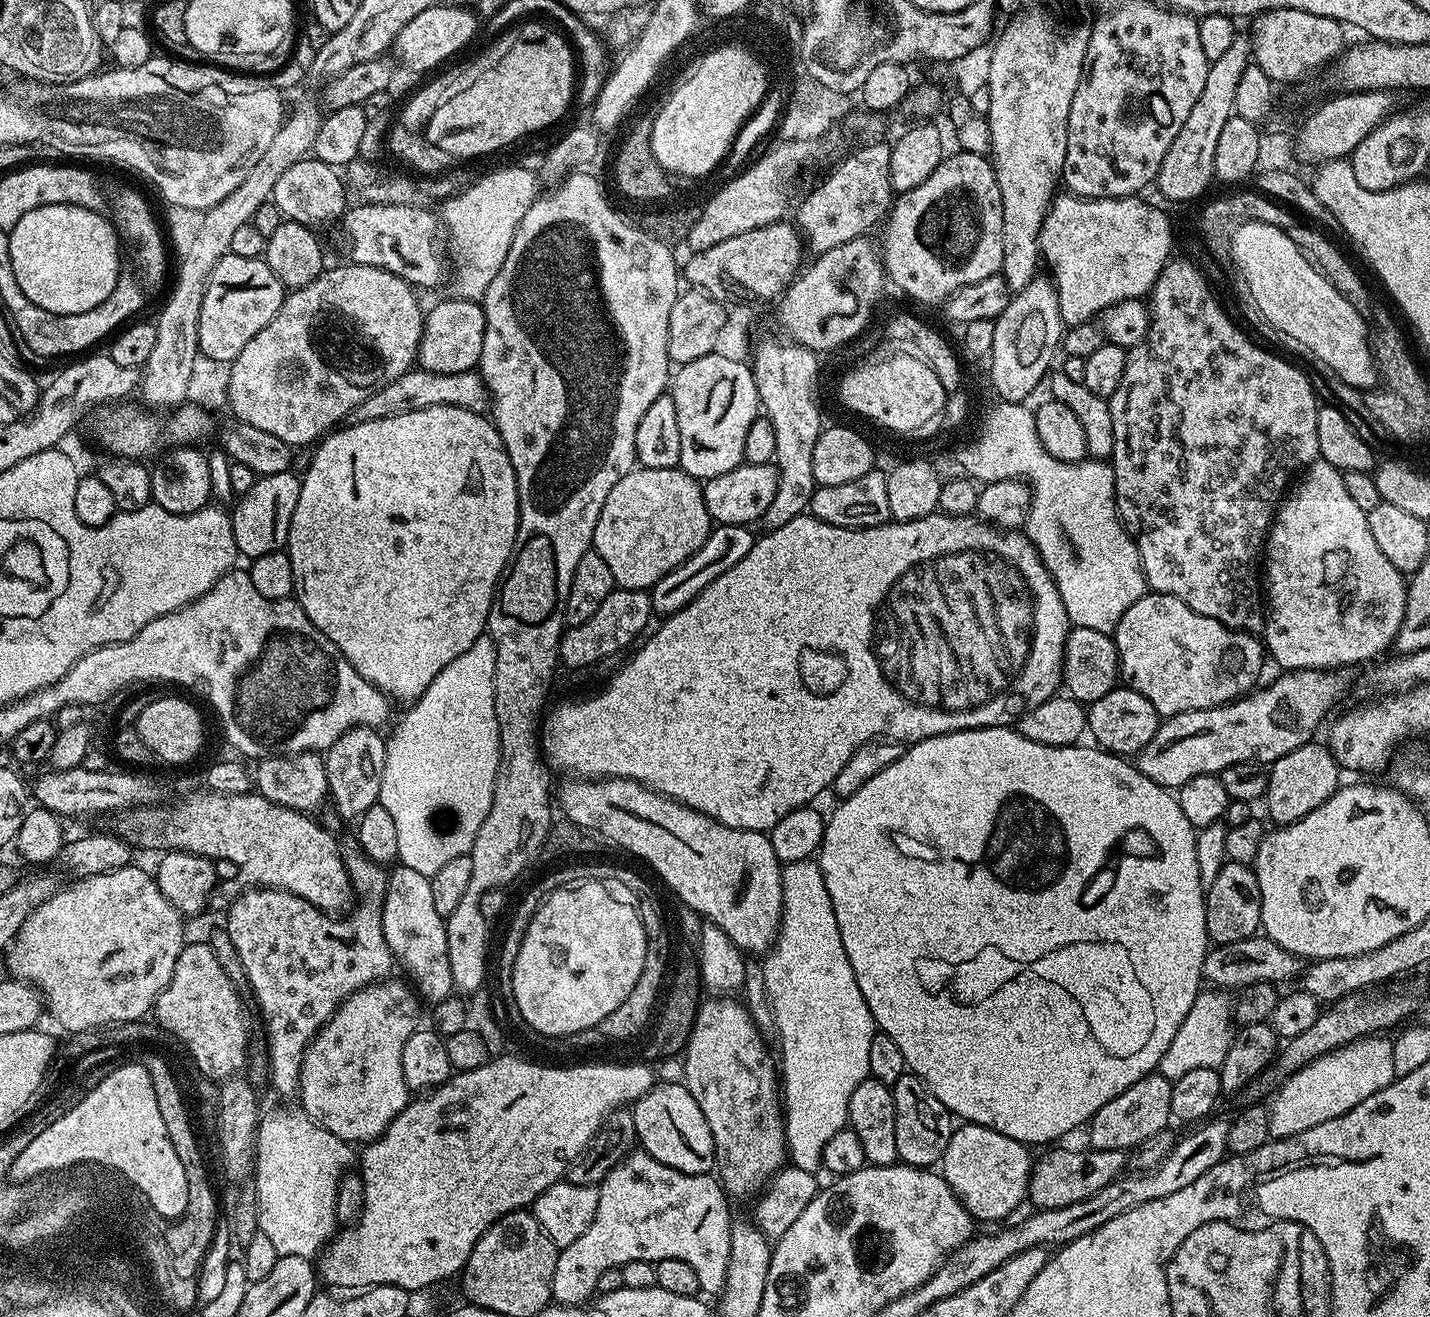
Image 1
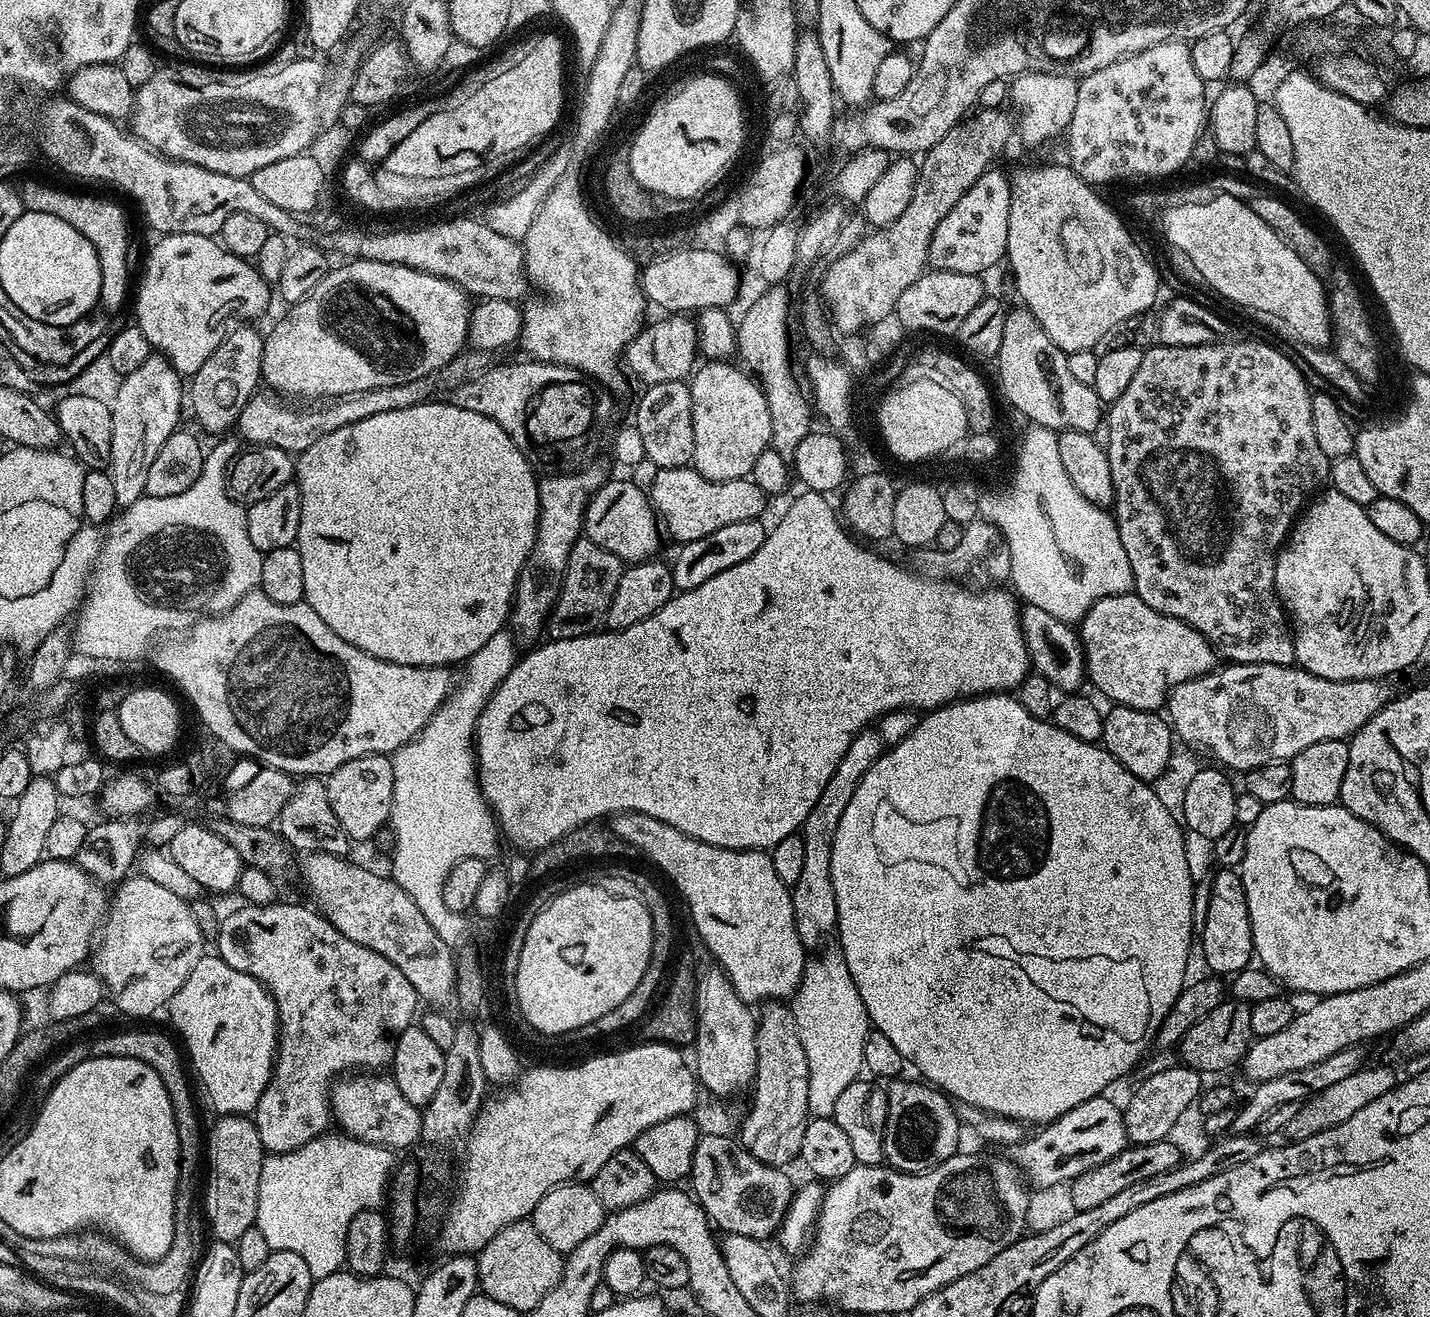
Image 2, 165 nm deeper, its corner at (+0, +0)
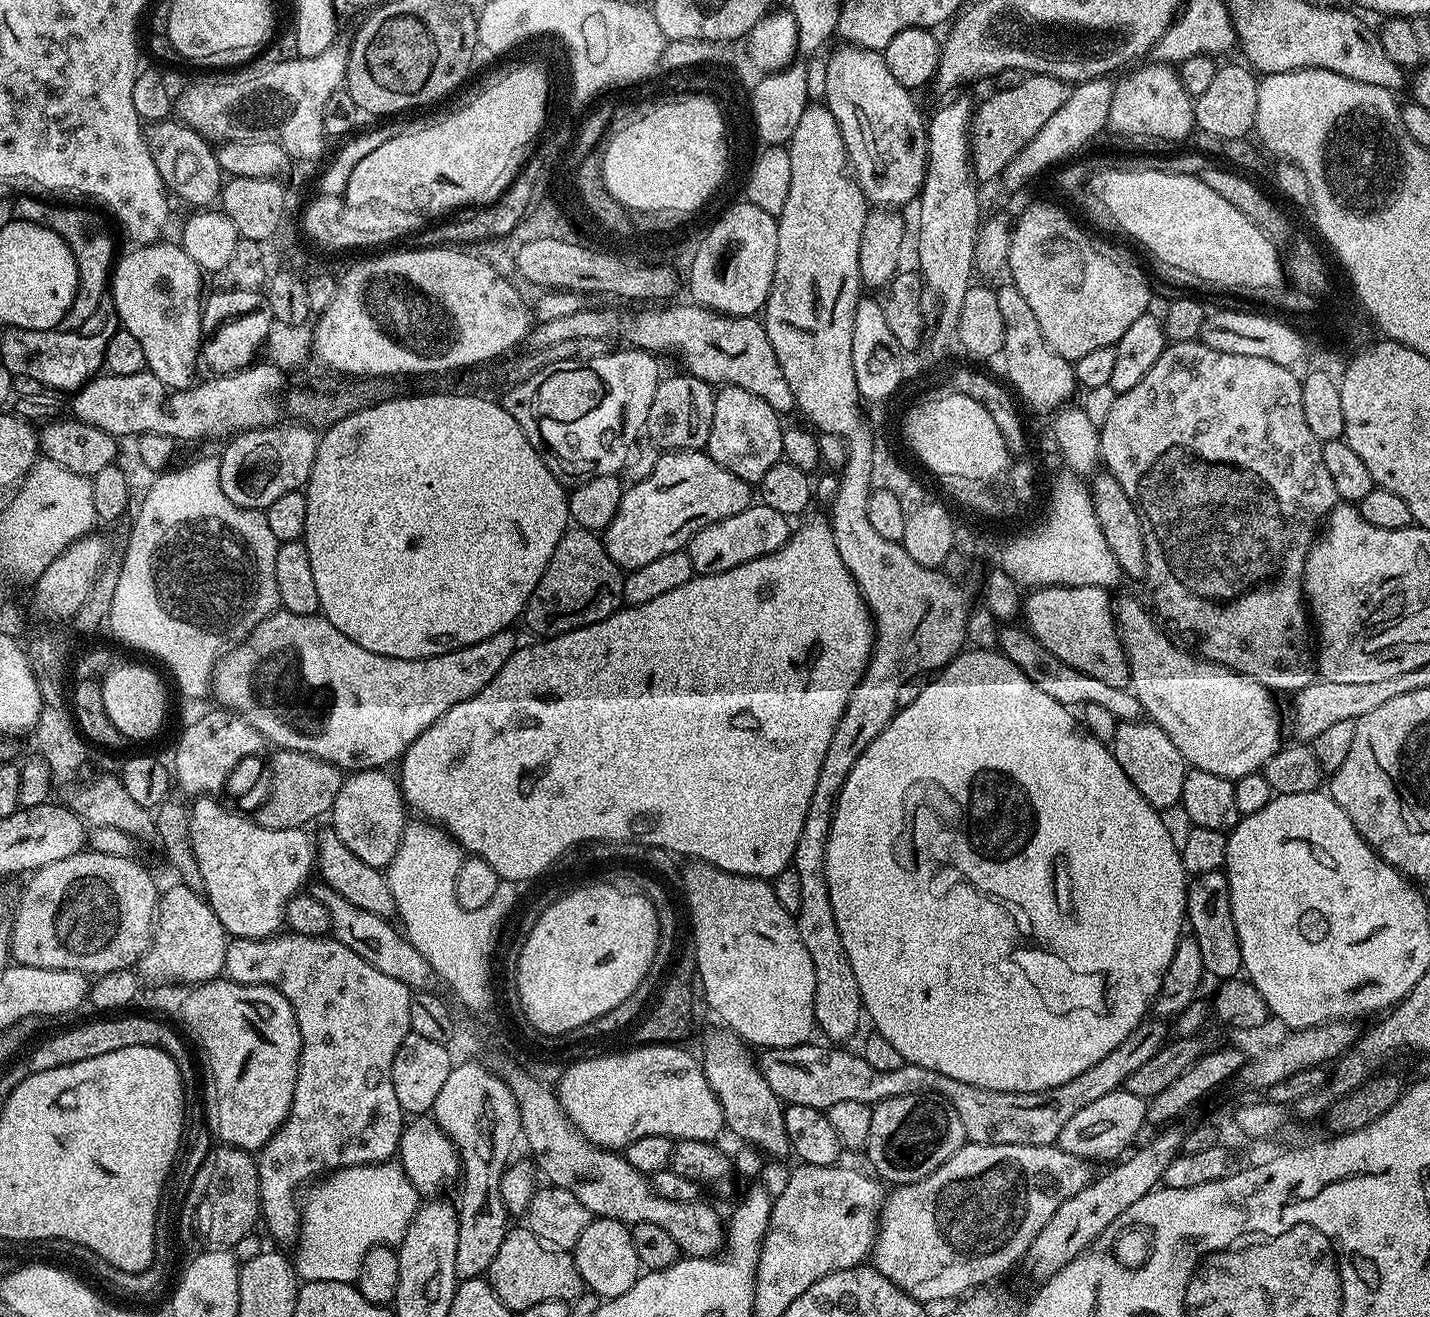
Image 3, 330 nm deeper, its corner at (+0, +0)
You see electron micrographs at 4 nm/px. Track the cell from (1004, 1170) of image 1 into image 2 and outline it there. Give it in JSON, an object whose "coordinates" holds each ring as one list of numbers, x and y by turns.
{"coordinates":[[1101,1094,1074,1106,1074,1110,1043,1125,1037,1131,1040,1132,1037,1136,1029,1135,1011,1149,1010,1159,1026,1177,1029,1185,1042,1189,1060,1181,1071,1182,1077,1176,1086,1174,1086,1170,1094,1170,1094,1166,1110,1162,1110,1158,1129,1147,1121,1105,1116,1105,1108,1098]]}

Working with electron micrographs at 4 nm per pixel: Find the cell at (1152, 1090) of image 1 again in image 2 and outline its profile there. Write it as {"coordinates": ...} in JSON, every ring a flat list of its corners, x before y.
{"coordinates":[[1160,1068,1152,1072,1132,1092,1128,1105,1123,1105,1124,1125,1129,1141,1133,1145,1149,1144,1167,1140,1173,1135,1176,1123,1184,1116,1188,1107,1195,1105,1202,1093,1201,1073,1192,1068]]}

